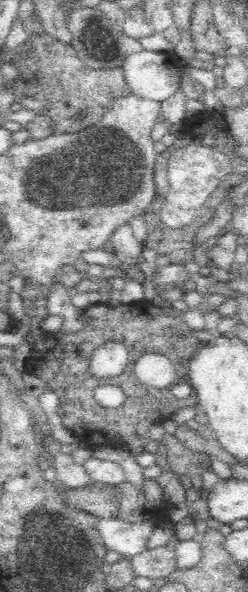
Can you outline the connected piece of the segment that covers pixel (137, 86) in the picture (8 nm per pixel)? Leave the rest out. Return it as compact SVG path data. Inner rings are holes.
M168 52L129 54L121 67L128 84L127 91L135 96L163 102L182 86L181 76L184 62Z

